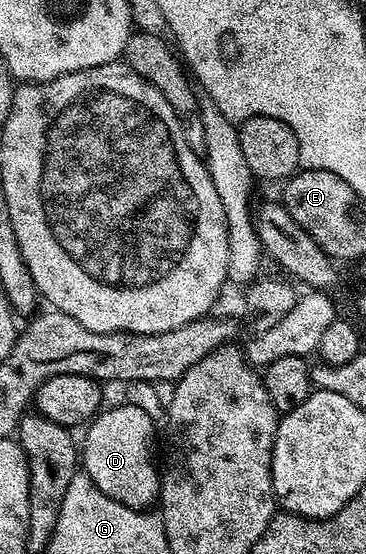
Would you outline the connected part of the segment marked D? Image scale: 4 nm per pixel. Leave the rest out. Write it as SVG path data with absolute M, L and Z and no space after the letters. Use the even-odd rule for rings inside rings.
M120 403L117 407L112 407L107 411L107 409L101 410L97 414L96 418L92 420L91 423L87 424L86 430L88 431L84 435L84 443L82 439L82 471L83 474L90 477L90 481L94 481L94 485L98 485L98 489L102 489L102 493L106 493L106 497L110 497L114 501L118 501L122 505L127 507L135 507L137 509L148 509L157 502L160 493L160 477L161 472L158 470L158 463L156 467L156 451L152 446L156 443L156 427L152 424L152 419L143 411L140 407L135 407L132 403Z

